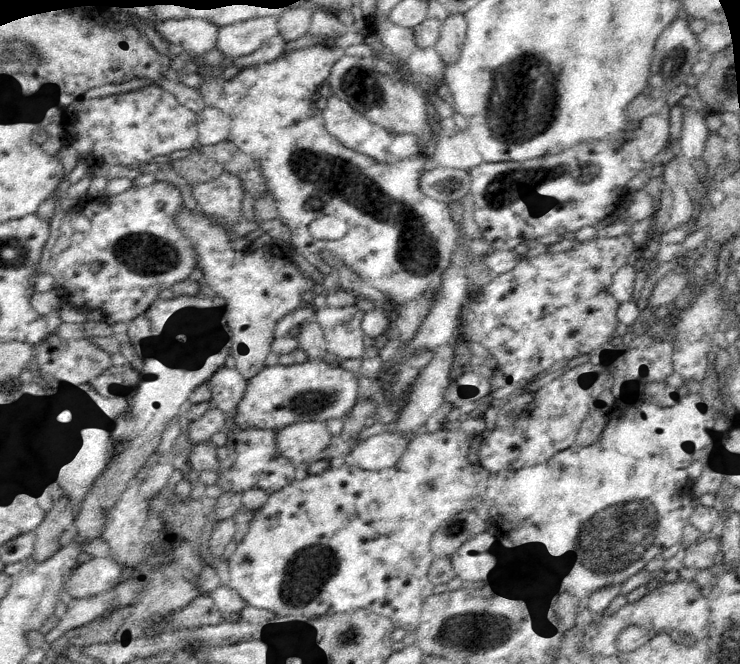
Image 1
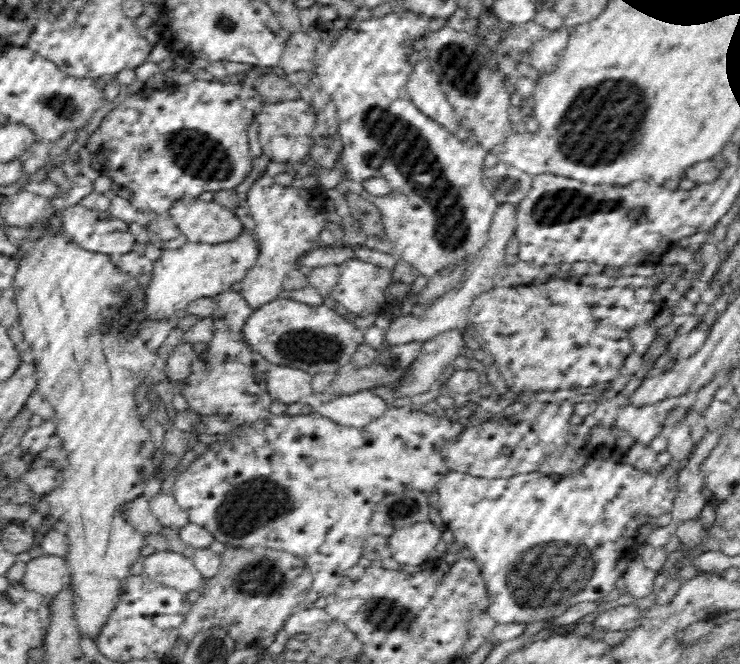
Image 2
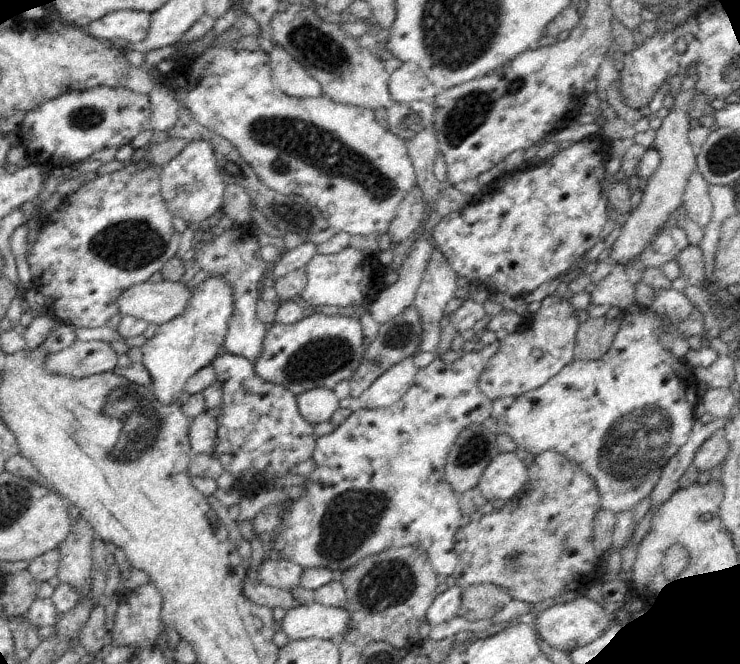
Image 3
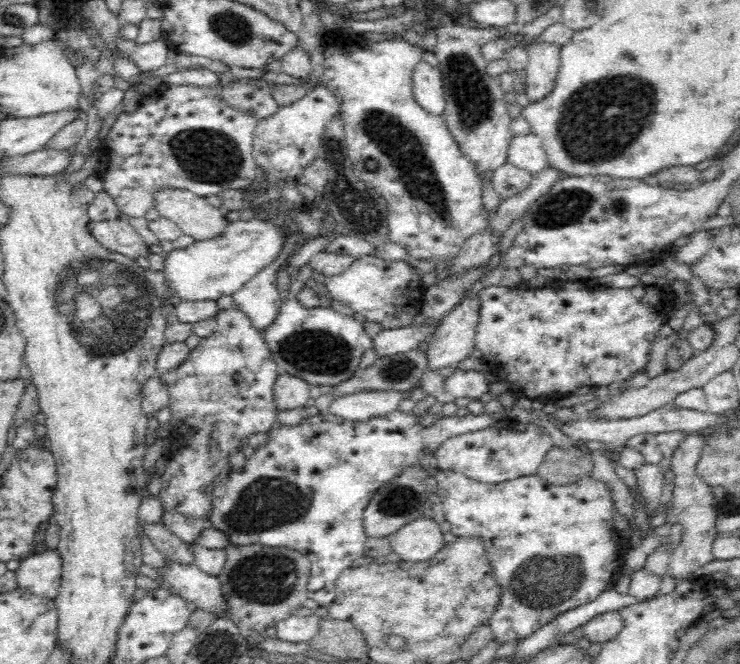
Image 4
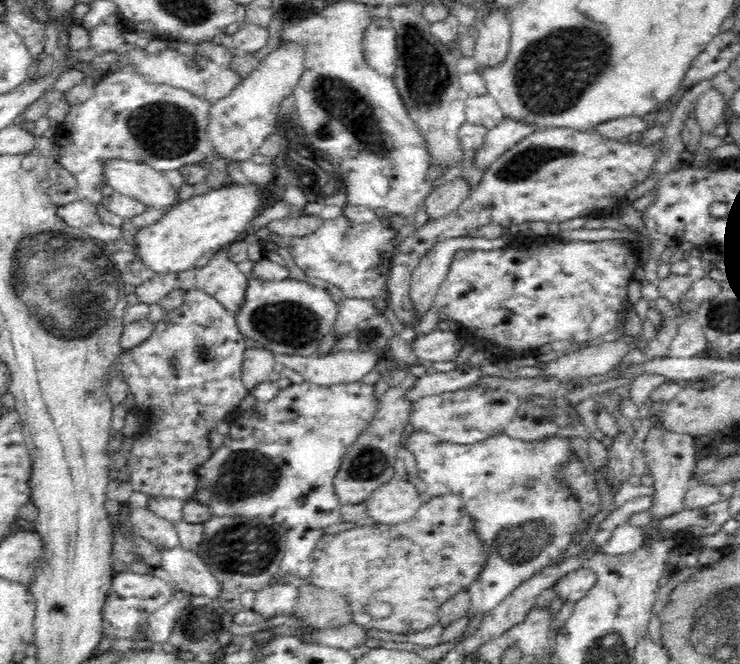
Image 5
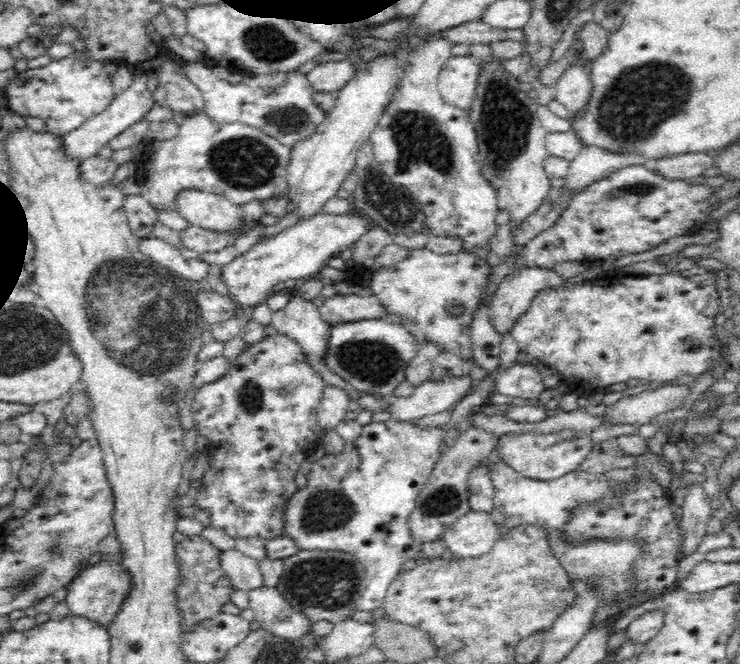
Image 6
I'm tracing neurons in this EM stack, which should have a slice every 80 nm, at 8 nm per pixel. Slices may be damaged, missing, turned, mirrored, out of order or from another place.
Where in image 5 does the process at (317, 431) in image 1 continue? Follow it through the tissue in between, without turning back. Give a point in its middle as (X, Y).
(258, 362)

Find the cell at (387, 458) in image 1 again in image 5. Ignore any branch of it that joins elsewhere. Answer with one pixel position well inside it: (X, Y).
(336, 368)

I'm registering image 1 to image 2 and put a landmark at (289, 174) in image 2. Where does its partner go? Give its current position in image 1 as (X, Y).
(242, 245)

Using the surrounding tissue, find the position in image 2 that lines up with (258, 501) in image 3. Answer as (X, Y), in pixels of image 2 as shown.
(190, 443)

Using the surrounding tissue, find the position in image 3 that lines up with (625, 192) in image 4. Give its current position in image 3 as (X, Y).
(515, 70)

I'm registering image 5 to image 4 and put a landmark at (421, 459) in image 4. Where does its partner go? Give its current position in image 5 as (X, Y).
(392, 422)

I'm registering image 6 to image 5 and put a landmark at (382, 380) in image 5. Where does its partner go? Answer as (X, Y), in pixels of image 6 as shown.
(460, 415)

